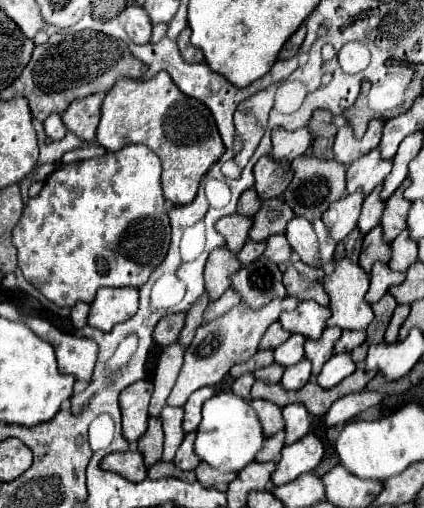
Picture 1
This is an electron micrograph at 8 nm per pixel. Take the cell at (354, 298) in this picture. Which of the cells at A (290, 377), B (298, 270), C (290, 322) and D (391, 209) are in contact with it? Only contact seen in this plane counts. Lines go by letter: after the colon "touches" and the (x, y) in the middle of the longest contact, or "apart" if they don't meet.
A: apart
B: touches (324, 289)
C: touches (329, 317)
D: apart

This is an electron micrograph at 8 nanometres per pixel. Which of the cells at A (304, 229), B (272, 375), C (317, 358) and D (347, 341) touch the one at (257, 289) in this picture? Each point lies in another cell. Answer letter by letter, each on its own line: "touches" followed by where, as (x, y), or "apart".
A: apart
B: apart
C: apart
D: apart

